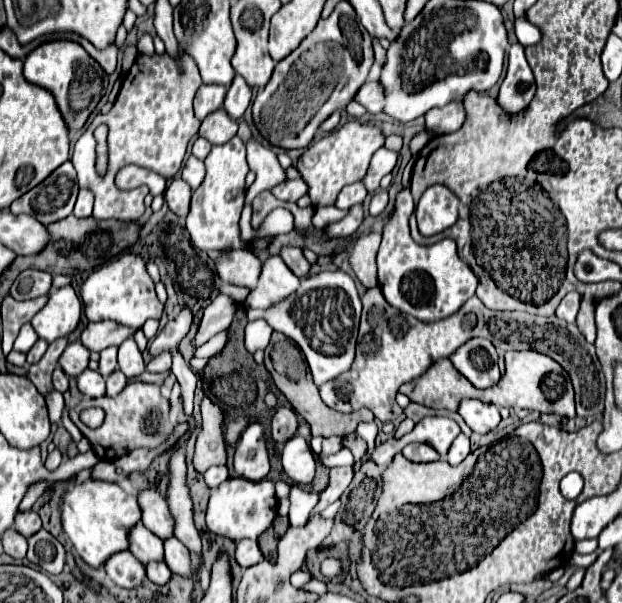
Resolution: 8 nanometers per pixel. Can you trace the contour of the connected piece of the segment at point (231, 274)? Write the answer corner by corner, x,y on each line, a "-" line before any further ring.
234,249
216,261
216,269
224,283
232,283
252,291
258,283
262,261
248,249

